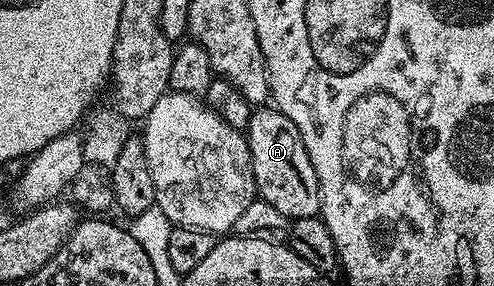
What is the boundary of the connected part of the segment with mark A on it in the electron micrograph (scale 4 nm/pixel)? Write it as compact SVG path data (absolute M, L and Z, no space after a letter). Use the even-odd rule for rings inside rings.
M258 106L250 113L244 135L252 158L252 174L257 195L276 206L276 210L280 210L280 214L284 214L291 221L319 215L322 207L320 186L297 126L279 112L277 107Z

